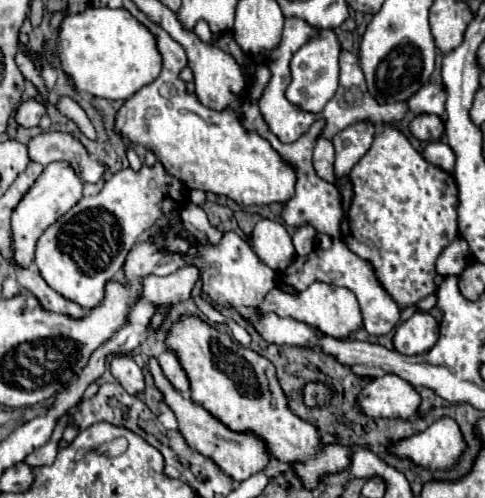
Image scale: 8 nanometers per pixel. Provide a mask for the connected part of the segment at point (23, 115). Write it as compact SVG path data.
M26 100L18 106L16 110L16 122L24 128L32 128L32 126L38 126L40 118L46 114L46 106L36 102L36 100Z

